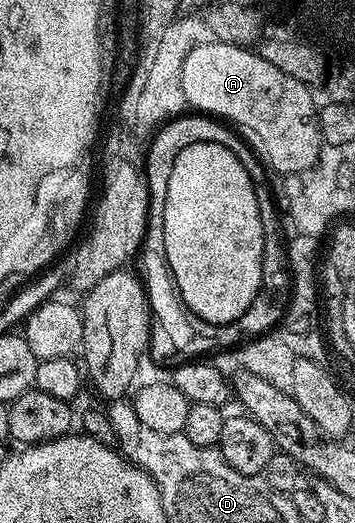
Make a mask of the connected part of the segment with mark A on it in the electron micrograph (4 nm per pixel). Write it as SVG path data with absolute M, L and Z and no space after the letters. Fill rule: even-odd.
M206 46L189 57L185 74L185 93L190 106L202 114L250 129L252 140L261 144L262 161L281 161L281 169L287 173L303 171L305 161L317 155L315 149L320 149L323 142L319 111L309 95L310 88L272 66L252 49Z

